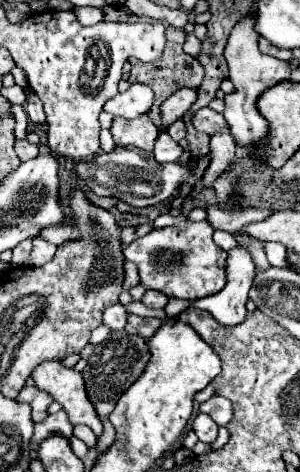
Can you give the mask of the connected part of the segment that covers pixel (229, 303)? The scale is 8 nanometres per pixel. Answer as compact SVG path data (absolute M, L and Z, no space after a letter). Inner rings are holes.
M236 244L228 252L226 260L226 288L214 296L206 296L190 302L194 308L210 312L220 324L236 326L246 318L246 300L256 276L256 264L252 254L242 244Z

